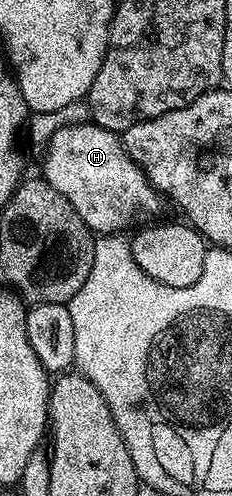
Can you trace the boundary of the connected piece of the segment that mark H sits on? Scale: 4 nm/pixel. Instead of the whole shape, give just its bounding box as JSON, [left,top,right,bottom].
[42,123,165,234]

